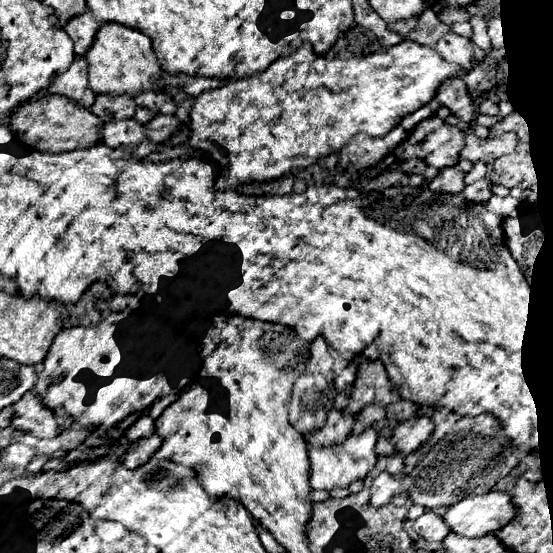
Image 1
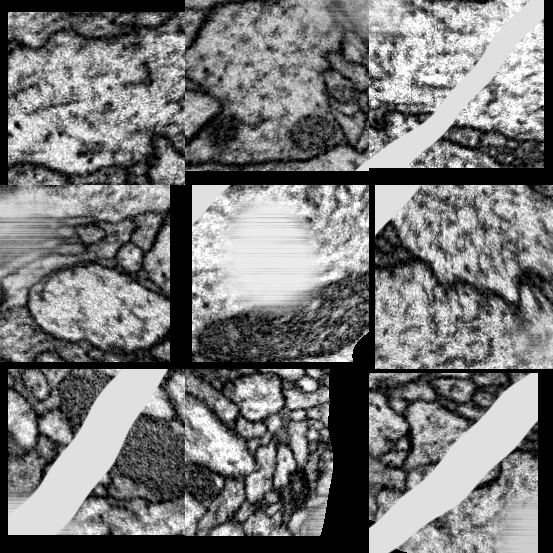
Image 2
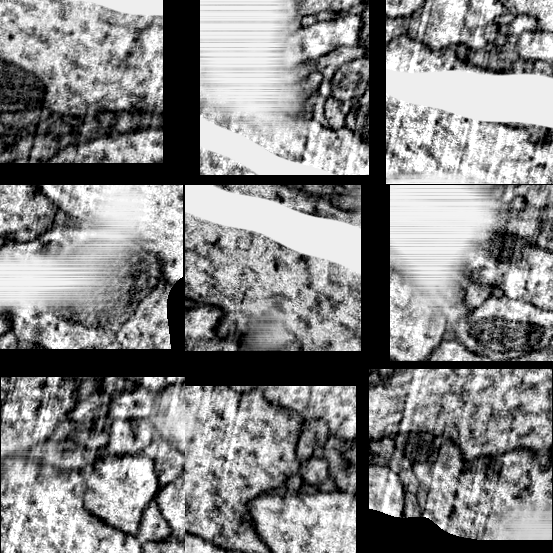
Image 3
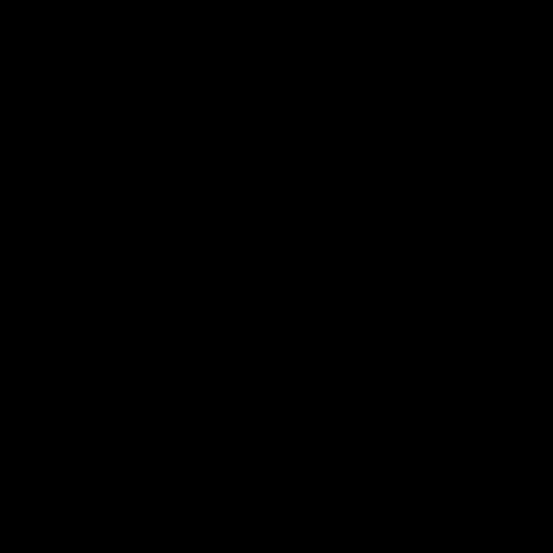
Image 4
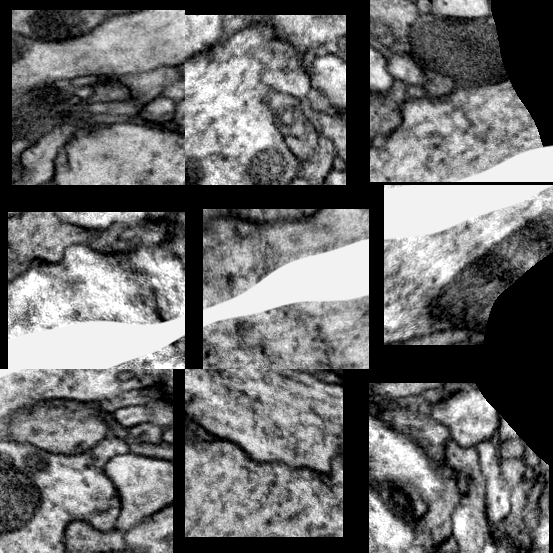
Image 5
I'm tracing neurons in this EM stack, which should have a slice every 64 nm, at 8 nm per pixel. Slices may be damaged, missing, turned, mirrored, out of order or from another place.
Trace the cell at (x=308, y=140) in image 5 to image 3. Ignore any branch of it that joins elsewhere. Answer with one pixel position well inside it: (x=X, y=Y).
(x=336, y=111)

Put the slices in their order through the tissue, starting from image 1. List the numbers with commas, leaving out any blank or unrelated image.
1, 3, 2, 5

